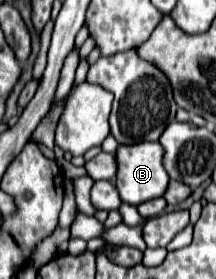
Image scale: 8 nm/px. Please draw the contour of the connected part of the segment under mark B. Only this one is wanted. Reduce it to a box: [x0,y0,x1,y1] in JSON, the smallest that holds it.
[115,142,169,206]

